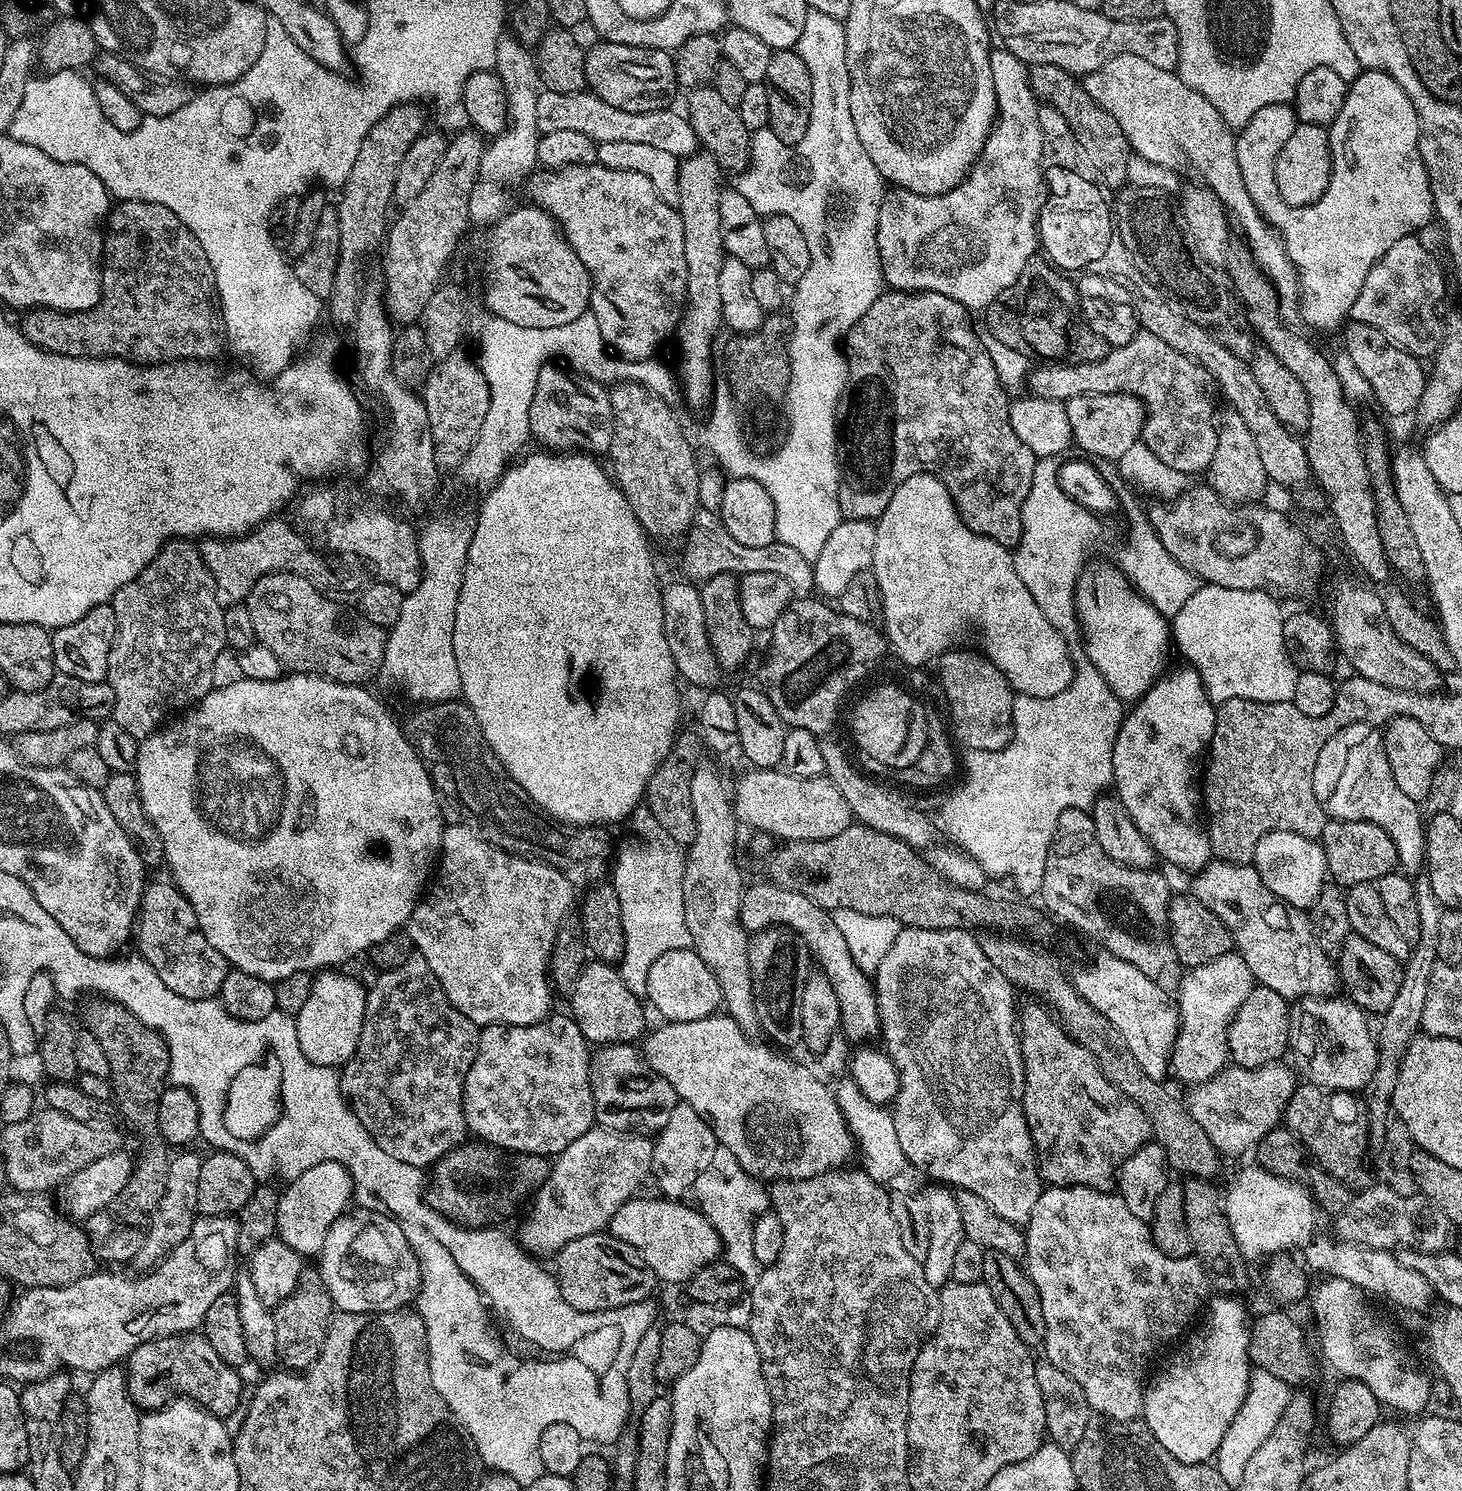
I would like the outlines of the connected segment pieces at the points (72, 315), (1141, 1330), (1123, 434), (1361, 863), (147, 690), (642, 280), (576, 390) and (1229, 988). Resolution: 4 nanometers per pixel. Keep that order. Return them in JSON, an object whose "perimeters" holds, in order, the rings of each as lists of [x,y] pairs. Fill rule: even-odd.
{"perimeters":[[[[121,200],[111,205],[106,217],[106,240],[109,245],[128,244],[124,256],[103,269],[102,291],[100,301],[90,310],[85,312],[56,312],[53,308],[34,308],[23,313],[24,321],[19,321],[18,327],[30,342],[34,342],[38,347],[47,349],[50,352],[57,352],[63,356],[87,356],[89,358],[99,358],[102,356],[115,356],[132,361],[133,364],[163,364],[174,360],[199,360],[201,362],[212,362],[217,358],[220,351],[225,351],[226,337],[224,334],[224,318],[218,303],[218,293],[216,291],[216,276],[212,272],[210,262],[194,234],[174,214],[174,210],[166,210],[166,206],[158,206],[154,202],[142,202],[141,200]]],[[[1077,1184],[1045,1187],[1040,1193],[1038,1202],[1034,1202],[1034,1210],[1030,1214],[1023,1233],[1025,1254],[1022,1260],[1026,1265],[1028,1277],[1038,1290],[1038,1298],[1042,1302],[1042,1318],[1046,1322],[1046,1334],[1042,1345],[1042,1352],[1045,1352],[1046,1360],[1078,1382],[1093,1413],[1106,1416],[1109,1420],[1137,1419],[1144,1411],[1146,1381],[1150,1376],[1148,1363],[1155,1358],[1156,1352],[1162,1351],[1171,1340],[1179,1341],[1189,1331],[1190,1325],[1201,1315],[1202,1309],[1209,1299],[1210,1279],[1207,1272],[1204,1271],[1203,1265],[1192,1254],[1184,1257],[1166,1255],[1152,1240],[1151,1227],[1145,1221],[1130,1214],[1129,1207],[1119,1194],[1112,1190],[1103,1192],[1093,1188],[1083,1188]]],[[[1130,392],[1079,393],[1066,401],[1064,409],[1070,418],[1070,430],[1075,447],[1089,452],[1084,454],[1097,461],[1117,462],[1130,446],[1134,446],[1141,439],[1146,415],[1144,401]]],[[[1325,819],[1319,844],[1325,854],[1327,875],[1345,889],[1353,888],[1356,884],[1373,883],[1394,871],[1398,864],[1390,835],[1385,830],[1374,830],[1374,826],[1370,828],[1370,821],[1368,826],[1364,826],[1364,821]],[[1366,834],[1370,834],[1372,840],[1366,840]]],[[[188,538],[168,541],[150,566],[146,566],[138,578],[126,582],[126,586],[112,596],[110,603],[116,615],[116,633],[106,677],[116,699],[111,719],[141,741],[169,718],[183,713],[193,704],[199,704],[212,691],[214,658],[218,658],[218,654],[226,648],[225,605],[199,547]]],[[[589,162],[586,164],[571,164],[568,168],[558,168],[552,171],[544,170],[541,173],[541,176],[536,174],[531,177],[531,203],[535,207],[541,208],[543,212],[549,212],[556,219],[561,232],[574,250],[574,254],[578,254],[578,258],[582,258],[582,262],[592,279],[590,312],[591,315],[596,315],[593,316],[594,322],[598,326],[598,330],[602,330],[605,345],[623,359],[633,362],[639,362],[639,360],[651,361],[659,353],[656,351],[659,350],[660,343],[667,336],[669,339],[675,333],[676,325],[679,324],[682,315],[682,305],[686,300],[686,242],[682,234],[682,218],[679,211],[656,193],[653,183],[650,182],[650,178],[646,178],[646,174],[634,174],[634,170],[614,170],[599,162]]],[[[549,362],[538,374],[537,390],[534,392],[534,400],[530,405],[530,430],[531,439],[537,440],[537,445],[557,452],[577,451],[585,454],[611,453],[612,439],[614,438],[614,410],[612,409],[612,397],[609,389],[593,380],[591,376],[583,376],[580,372],[574,372],[567,367],[555,368],[555,363]]],[[[1235,950],[1197,968],[1188,968],[1185,973],[1180,984],[1180,1000],[1178,996],[1180,1029],[1172,1047],[1170,1072],[1187,1086],[1195,1086],[1214,1078],[1214,1074],[1229,1063],[1228,1023],[1252,992],[1254,979],[1250,968]]]]}

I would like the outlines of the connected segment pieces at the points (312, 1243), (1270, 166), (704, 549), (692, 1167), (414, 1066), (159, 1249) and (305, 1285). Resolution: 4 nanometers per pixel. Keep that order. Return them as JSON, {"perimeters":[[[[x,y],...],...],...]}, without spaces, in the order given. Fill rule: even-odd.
{"perimeters":[[[[318,1162],[318,1166],[310,1166],[306,1174],[287,1181],[285,1188],[288,1189],[280,1192],[276,1207],[276,1236],[301,1254],[307,1253],[307,1248],[319,1250],[326,1241],[326,1234],[352,1200],[350,1174],[338,1162]]],[[[1289,103],[1276,104],[1260,108],[1254,116],[1241,128],[1236,139],[1238,168],[1246,185],[1246,192],[1253,199],[1263,218],[1273,229],[1279,232],[1284,240],[1290,230],[1300,230],[1300,224],[1308,224],[1304,218],[1306,210],[1302,207],[1290,207],[1284,202],[1276,183],[1276,158],[1286,141],[1294,132],[1298,123],[1297,111]],[[1302,216],[1302,218],[1300,218]],[[1296,224],[1296,228],[1292,228]]],[[[697,511],[692,526],[683,537],[682,543],[684,543],[685,572],[683,575],[696,582],[714,578],[714,574],[727,572],[742,574],[746,568],[768,568],[768,560],[772,560],[772,568],[776,568],[776,574],[782,578],[788,576],[786,582],[800,580],[800,584],[804,584],[804,580],[808,580],[808,571],[813,569],[809,557],[799,556],[793,548],[776,548],[776,556],[768,556],[768,552],[760,556],[760,546],[742,546],[742,542],[734,542],[723,520],[715,511]],[[780,552],[784,552],[784,556],[780,556]]],[[[677,1102],[674,1111],[670,1113],[670,1122],[666,1122],[652,1146],[652,1167],[654,1179],[660,1187],[659,1195],[670,1200],[687,1197],[695,1179],[709,1165],[716,1146],[716,1135],[708,1127],[705,1118],[698,1115],[689,1104]]],[[[418,954],[406,958],[402,966],[380,972],[366,992],[362,1034],[350,1059],[342,1065],[340,1089],[356,1112],[358,1122],[398,1162],[425,1170],[431,1169],[450,1150],[466,1140],[464,1122],[464,1083],[476,1057],[481,1029],[462,1010],[455,1008],[442,990],[436,975]]],[[[180,1150],[171,1157],[166,1170],[166,1190],[158,1201],[158,1206],[150,1214],[147,1221],[148,1228],[144,1232],[142,1250],[138,1250],[134,1261],[135,1267],[140,1270],[151,1270],[160,1263],[164,1257],[169,1256],[190,1234],[194,1213],[197,1211],[196,1195],[198,1194],[198,1174],[202,1171],[201,1153],[188,1152],[192,1150]]],[[[305,1275],[300,1285],[283,1302],[275,1305],[272,1313],[274,1334],[278,1341],[276,1354],[279,1363],[288,1370],[307,1370],[316,1361],[326,1342],[326,1334],[333,1315],[331,1296],[324,1288],[319,1275]]]]}

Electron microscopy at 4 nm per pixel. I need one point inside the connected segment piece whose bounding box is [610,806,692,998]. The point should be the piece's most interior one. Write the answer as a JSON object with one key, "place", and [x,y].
{"place":[647,875]}

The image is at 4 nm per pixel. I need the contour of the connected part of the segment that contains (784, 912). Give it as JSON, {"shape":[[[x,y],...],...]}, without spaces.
{"shape":[[[771,882],[764,884],[749,883],[744,889],[742,906],[740,907],[740,924],[749,934],[763,932],[766,922],[775,922],[779,927],[795,932],[803,940],[809,953],[818,963],[819,971],[834,986],[834,994],[838,994],[838,1006],[840,1007],[839,1031],[844,1032],[848,1040],[860,1040],[856,1042],[872,1042],[881,1035],[880,1015],[878,1014],[878,1002],[876,990],[869,973],[864,972],[854,962],[850,954],[850,946],[846,946],[846,938],[834,926],[832,912],[827,908],[818,906],[818,902],[810,902],[806,894],[798,894],[798,890],[786,890],[784,886],[778,886]]]}

